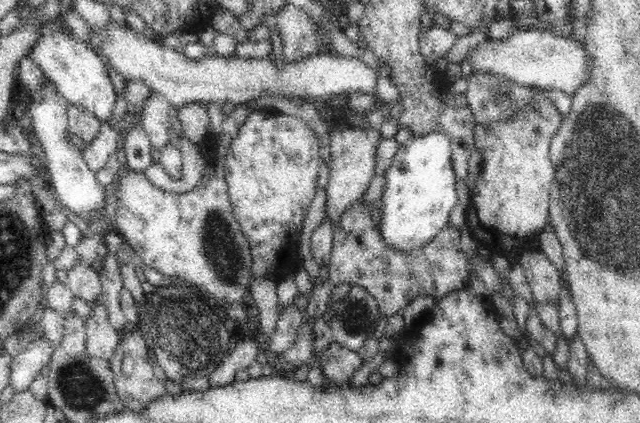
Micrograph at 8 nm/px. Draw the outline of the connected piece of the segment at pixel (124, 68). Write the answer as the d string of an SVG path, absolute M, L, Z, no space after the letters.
M109 19L101 29L89 30L89 47L95 45L95 49L101 49L109 65L121 77L135 82L143 82L151 92L157 92L163 96L171 106L177 109L184 105L211 101L241 104L245 101L261 97L261 95L279 95L290 97L291 100L311 97L315 102L329 104L334 95L347 95L352 93L367 93L375 95L375 85L379 77L393 79L393 68L390 61L380 61L377 69L369 67L351 56L339 54L317 54L305 57L299 61L286 61L283 65L277 65L272 56L258 58L227 58L214 52L213 55L205 55L199 61L188 60L183 54L173 49L157 44L133 31L128 25L121 27L115 23L115 19Z

